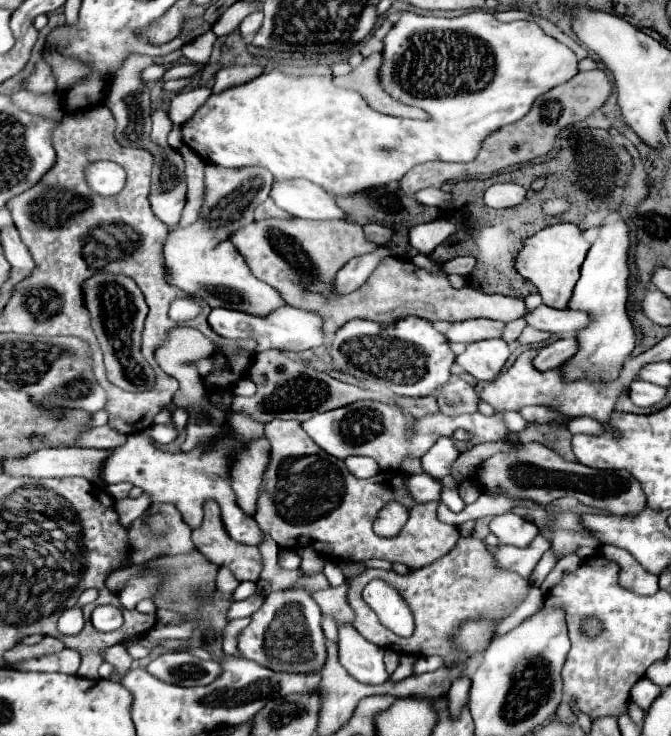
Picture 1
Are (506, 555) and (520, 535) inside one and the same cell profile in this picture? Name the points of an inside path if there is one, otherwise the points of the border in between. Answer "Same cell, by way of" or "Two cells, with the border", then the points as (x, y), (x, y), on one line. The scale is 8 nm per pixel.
Two cells, with the border (500, 543), (511, 546), (525, 547), (528, 546), (538, 535)

